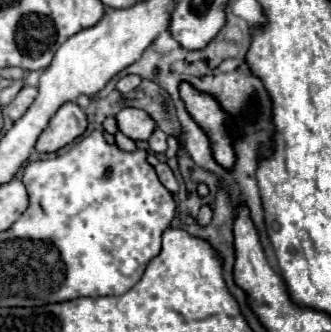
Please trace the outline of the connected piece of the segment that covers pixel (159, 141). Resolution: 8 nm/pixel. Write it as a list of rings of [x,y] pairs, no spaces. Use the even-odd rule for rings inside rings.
[[[156,128],[156,130],[154,130],[154,134],[152,134],[152,136],[150,136],[150,140],[148,140],[148,142],[150,142],[150,150],[152,150],[152,152],[156,152],[156,154],[164,154],[164,152],[166,152],[166,148],[168,148],[166,138],[168,138],[168,136],[166,136],[160,128]]]

